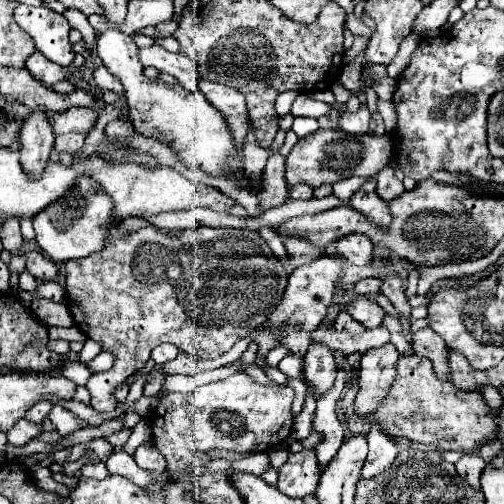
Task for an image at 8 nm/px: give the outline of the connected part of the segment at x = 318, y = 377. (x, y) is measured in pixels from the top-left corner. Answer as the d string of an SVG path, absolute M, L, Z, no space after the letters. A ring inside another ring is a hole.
M316 341L310 345L306 357L304 357L304 369L310 383L316 385L316 397L320 397L336 379L338 365L334 351L328 349L324 343Z

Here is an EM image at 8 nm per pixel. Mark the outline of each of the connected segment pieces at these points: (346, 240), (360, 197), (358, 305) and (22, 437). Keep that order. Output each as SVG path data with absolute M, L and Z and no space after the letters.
M344 235L334 243L336 253L346 257L352 265L366 265L372 259L372 241L366 235Z
M374 179L372 181L366 181L364 187L360 187L360 191L356 191L356 195L352 195L350 207L354 207L360 213L368 215L378 225L388 225L390 223L388 203L384 203L376 195L376 183L374 183Z
M354 297L344 305L344 309L352 315L352 319L362 323L366 329L378 327L384 317L384 309L374 299L368 297Z
M20 419L20 421L16 421L16 425L14 425L6 435L8 435L8 441L10 441L12 445L22 447L22 445L26 445L32 437L40 435L40 425L30 423L30 421L26 421L26 419Z

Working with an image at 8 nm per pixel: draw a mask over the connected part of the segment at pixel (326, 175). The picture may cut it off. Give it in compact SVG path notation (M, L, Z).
M318 129L312 135L298 139L286 157L286 181L288 185L308 183L310 187L320 187L324 183L336 183L354 175L372 177L392 161L392 139L388 135L348 135L338 129Z

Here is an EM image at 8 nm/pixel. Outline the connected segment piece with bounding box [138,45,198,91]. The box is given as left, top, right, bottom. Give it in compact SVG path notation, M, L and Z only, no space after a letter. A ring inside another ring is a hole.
M152 45L152 47L144 47L138 53L140 63L144 67L154 67L160 73L170 73L174 75L180 85L188 91L198 91L198 71L196 71L196 63L192 63L186 55L182 53L170 53L160 45Z

